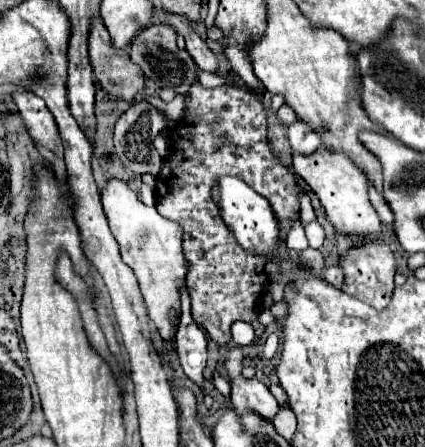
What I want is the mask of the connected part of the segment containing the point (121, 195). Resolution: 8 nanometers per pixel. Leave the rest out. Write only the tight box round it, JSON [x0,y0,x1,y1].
[102,179,188,345]

